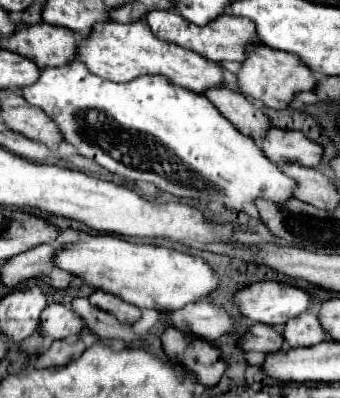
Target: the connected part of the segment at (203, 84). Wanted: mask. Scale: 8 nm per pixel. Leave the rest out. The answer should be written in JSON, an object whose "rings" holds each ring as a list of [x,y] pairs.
{"rings":[[[142,22],[96,24],[94,32],[78,44],[76,58],[82,60],[92,74],[112,82],[130,82],[142,74],[154,74],[170,78],[174,86],[194,90],[196,94],[204,94],[206,90],[224,84],[224,68],[220,62],[210,62],[192,50],[156,38]]]}

